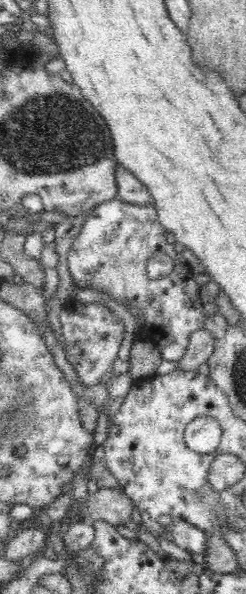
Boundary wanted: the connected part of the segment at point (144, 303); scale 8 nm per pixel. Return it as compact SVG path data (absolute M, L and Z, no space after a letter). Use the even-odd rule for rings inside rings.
M116 197L94 208L86 215L80 233L68 250L72 282L81 289L101 291L120 306L132 304L138 307L138 338L156 343L163 360L181 360L190 343L190 335L202 329L207 318L200 299L201 285L192 281L193 273L186 261L174 253L172 244L166 242L168 231L158 221L155 206L138 206ZM154 251L167 253L176 265L168 275L168 283L154 283L148 278L147 261Z

